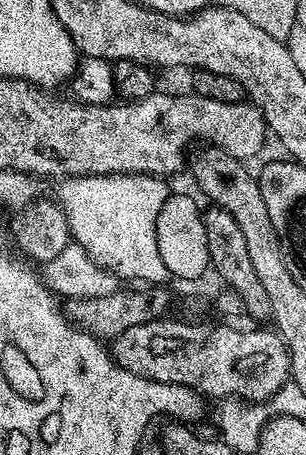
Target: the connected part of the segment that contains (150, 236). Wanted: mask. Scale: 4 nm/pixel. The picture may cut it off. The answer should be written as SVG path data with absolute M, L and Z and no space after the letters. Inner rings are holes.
M109 174L109 175L81 175L81 176L68 176L60 180L57 187L59 187L59 195L57 195L58 202L66 215L68 220L70 236L72 240L82 246L86 253L97 264L103 266L106 270L111 271L120 280L135 279L137 281L145 281L147 283L159 283L155 285L163 285L163 282L170 280L169 270L163 262L163 257L159 254L158 237L157 237L157 221L160 209L165 204L166 200L171 194L171 188L166 184L168 183L162 176L149 175L149 174Z

